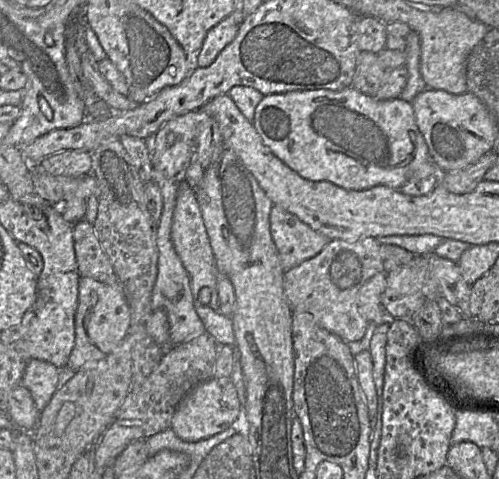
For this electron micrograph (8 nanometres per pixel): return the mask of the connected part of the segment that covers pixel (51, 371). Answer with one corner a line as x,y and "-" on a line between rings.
30,359
21,384
30,391
36,407
42,411
63,384
63,371
49,362

